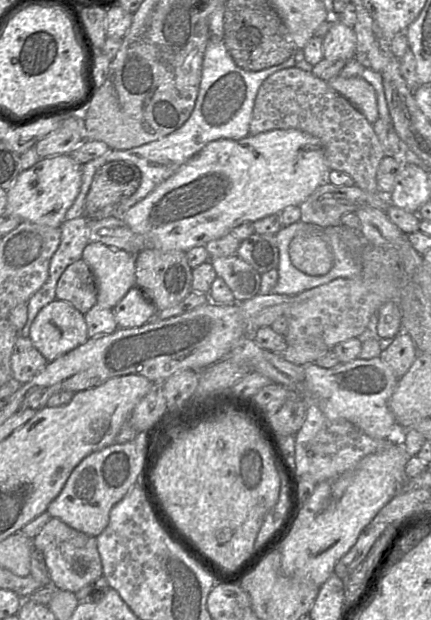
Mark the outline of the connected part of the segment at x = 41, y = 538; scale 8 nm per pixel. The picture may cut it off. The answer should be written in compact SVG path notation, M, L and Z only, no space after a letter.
M51 517L32 541L34 548L42 552L51 583L58 589L75 593L103 576L96 537L75 530L58 518Z

